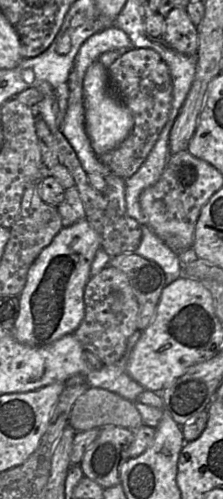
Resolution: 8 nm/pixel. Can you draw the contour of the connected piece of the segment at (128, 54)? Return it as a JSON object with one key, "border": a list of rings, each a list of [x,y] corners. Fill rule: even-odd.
{"border":[[[131,48],[123,51],[107,70],[113,92],[132,113],[134,126],[119,146],[98,157],[112,174],[126,180],[144,163],[168,120],[173,83],[167,64],[151,49]]]}

